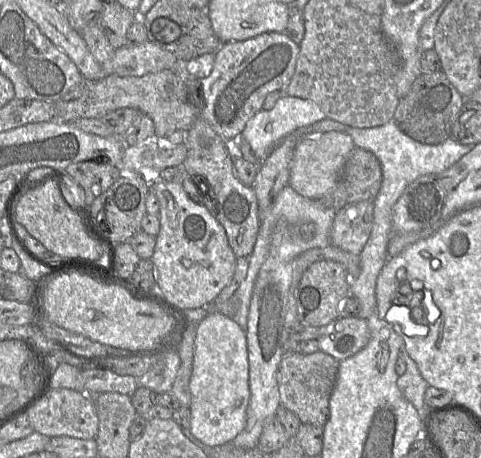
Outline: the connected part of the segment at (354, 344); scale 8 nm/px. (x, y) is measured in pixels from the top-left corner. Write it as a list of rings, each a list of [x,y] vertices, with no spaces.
[[[354,316],[339,317],[321,328],[317,341],[320,351],[340,362],[364,348],[369,338],[367,320]]]

